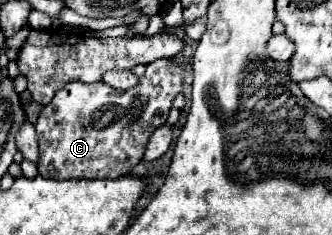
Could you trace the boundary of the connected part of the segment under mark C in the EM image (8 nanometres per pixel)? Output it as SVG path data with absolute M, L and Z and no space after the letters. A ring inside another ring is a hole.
M158 59L148 67L138 83L138 105L134 91L116 91L106 83L70 83L60 89L50 105L42 107L36 133L38 145L44 149L48 139L48 159L42 157L42 166L37 167L42 176L52 179L118 179L128 175L142 159L144 145L152 131L166 123L174 97L182 91L182 69L168 61ZM48 163L48 168L43 167Z

